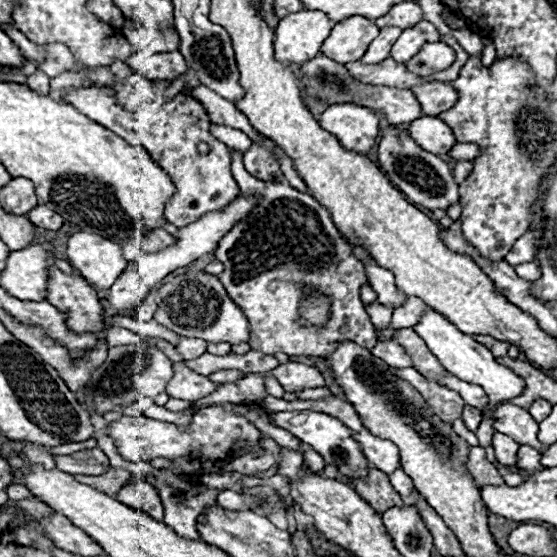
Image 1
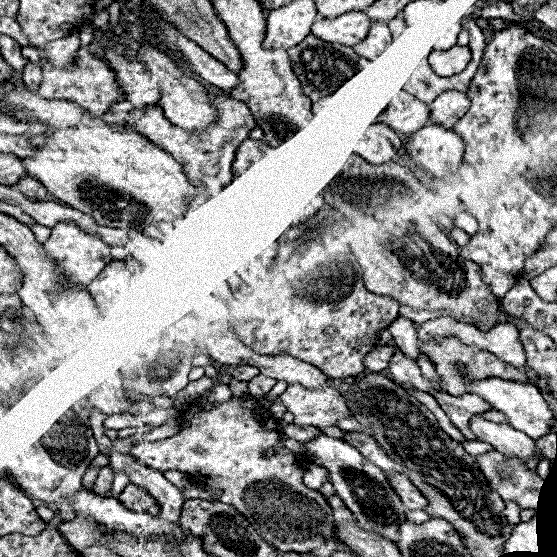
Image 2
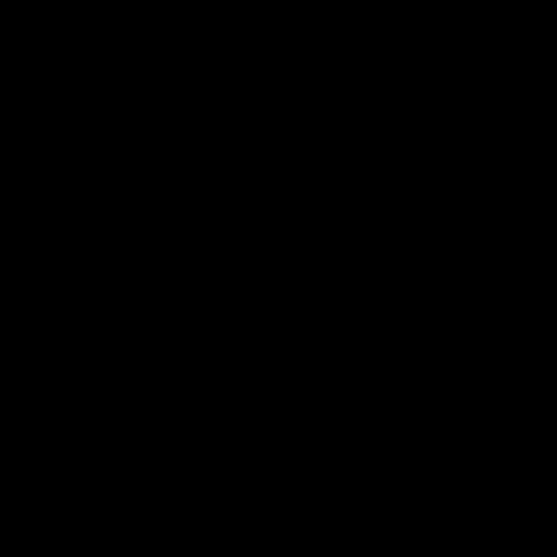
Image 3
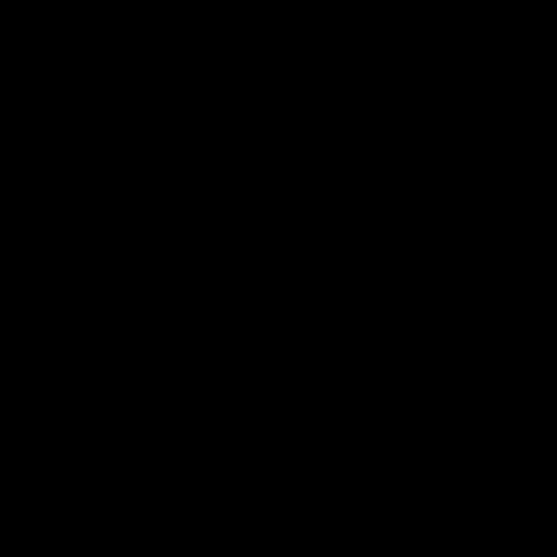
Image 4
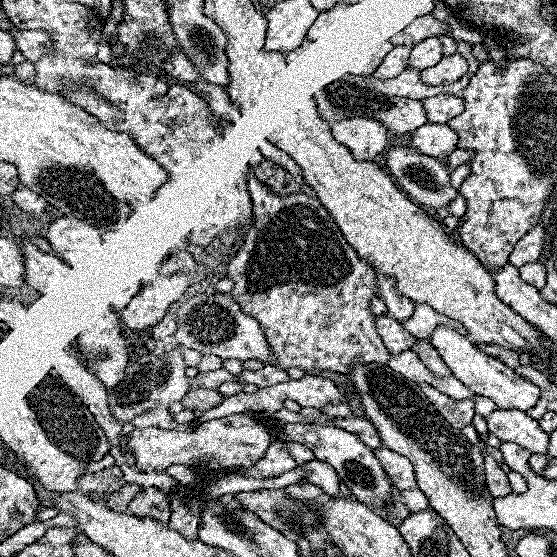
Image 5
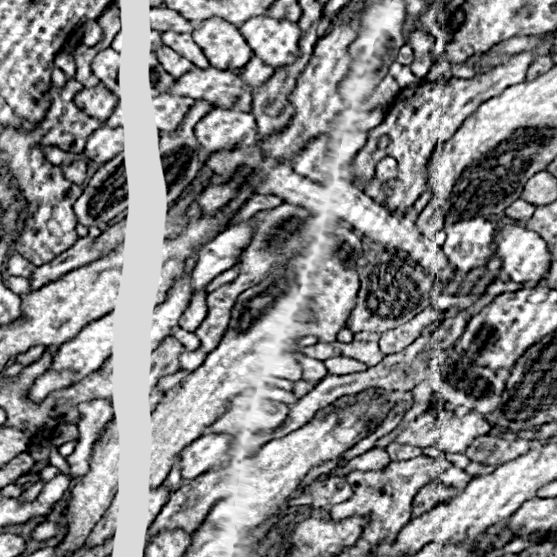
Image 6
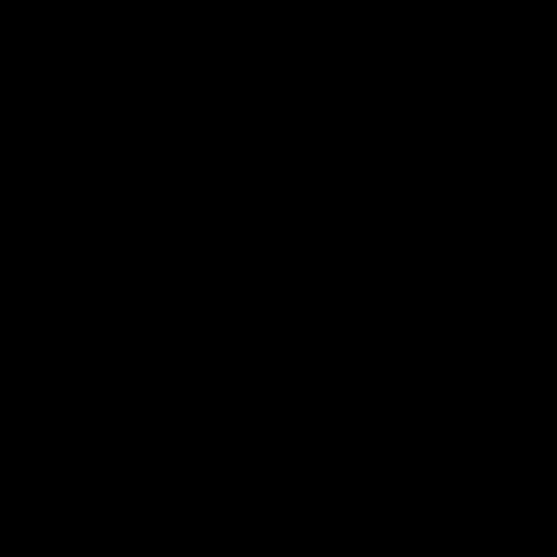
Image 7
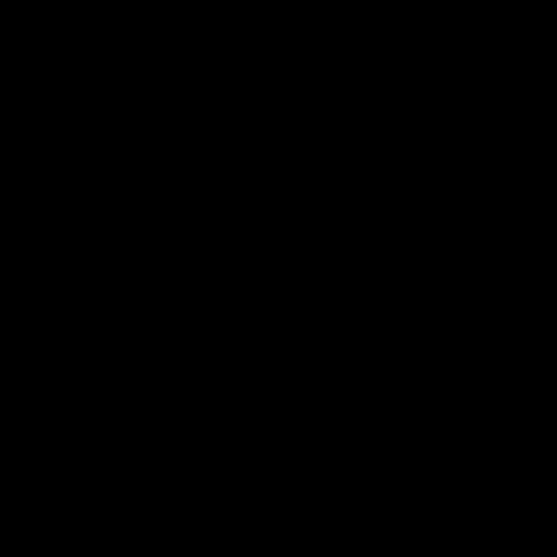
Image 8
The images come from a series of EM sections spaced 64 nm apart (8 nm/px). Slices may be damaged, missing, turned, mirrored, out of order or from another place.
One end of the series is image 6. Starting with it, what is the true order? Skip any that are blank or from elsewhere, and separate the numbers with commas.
6, 1, 5, 2

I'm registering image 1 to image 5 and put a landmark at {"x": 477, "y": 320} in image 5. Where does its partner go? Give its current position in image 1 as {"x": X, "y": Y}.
{"x": 468, "y": 311}

